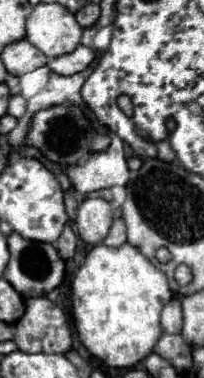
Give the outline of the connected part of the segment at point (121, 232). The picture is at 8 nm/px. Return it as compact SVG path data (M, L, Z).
M115 219L113 225L111 225L111 231L109 231L109 235L107 235L107 239L105 239L103 243L109 245L109 247L119 247L119 245L123 245L125 241L127 241L125 223L123 223L123 219Z

